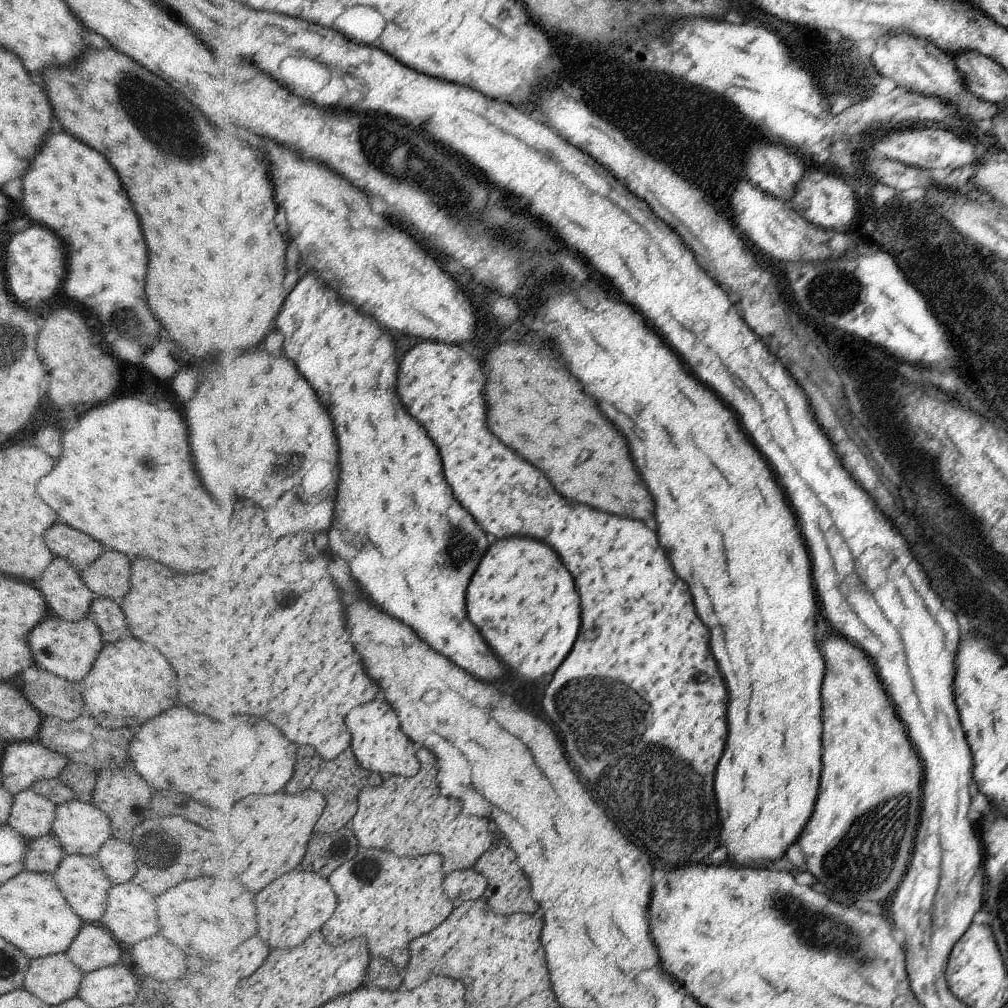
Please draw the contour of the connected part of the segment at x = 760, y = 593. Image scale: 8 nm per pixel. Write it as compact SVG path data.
M568 282L564 286L552 284L550 288L542 290L542 300L536 306L538 316L532 322L534 330L546 328L548 336L554 338L556 350L566 360L570 372L582 380L586 392L598 400L598 406L602 412L614 420L618 430L630 440L630 450L634 452L634 462L650 488L650 494L654 496L656 504L656 520L658 520L658 540L662 548L666 548L666 554L670 560L674 560L674 570L686 584L690 584L690 592L694 592L694 604L698 604L698 616L704 624L710 624L714 628L714 640L710 640L710 648L714 648L714 660L722 664L722 676L726 680L726 688L730 688L730 702L728 702L728 714L730 716L730 744L726 744L726 756L722 756L722 764L718 764L718 780L714 780L714 790L718 792L718 806L720 806L720 822L722 832L720 840L728 848L730 858L736 862L748 866L756 860L778 860L790 844L796 842L802 828L806 826L806 820L812 814L816 794L818 794L818 778L820 778L820 734L822 734L822 720L820 720L820 690L824 680L824 658L820 654L820 648L816 644L816 592L810 578L810 558L804 546L798 522L794 518L794 512L790 510L778 482L774 480L774 474L754 448L754 444L746 438L746 434L740 430L734 414L722 404L722 400L712 394L706 386L702 386L698 380L694 380L686 370L684 364L678 360L678 356L656 336L642 316L632 310L632 306L624 302L610 300L604 292L586 290L582 284Z

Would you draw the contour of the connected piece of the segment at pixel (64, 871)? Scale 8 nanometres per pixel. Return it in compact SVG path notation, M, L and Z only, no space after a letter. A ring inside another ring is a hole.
M66 855L60 861L58 868L53 872L53 875L68 906L70 906L78 916L83 918L84 924L99 924L106 912L108 891L112 884L103 871L102 865L97 857Z

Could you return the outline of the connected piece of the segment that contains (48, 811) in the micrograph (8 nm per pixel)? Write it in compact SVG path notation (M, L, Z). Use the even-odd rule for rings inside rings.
M32 788L24 789L14 797L6 824L24 835L27 840L46 836L51 832L56 807Z

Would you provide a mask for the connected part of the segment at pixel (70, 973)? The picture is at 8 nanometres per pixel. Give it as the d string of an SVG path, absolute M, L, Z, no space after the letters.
M58 953L33 959L27 968L23 988L51 1007L58 1006L78 997L84 975L85 972L68 960L66 953Z

